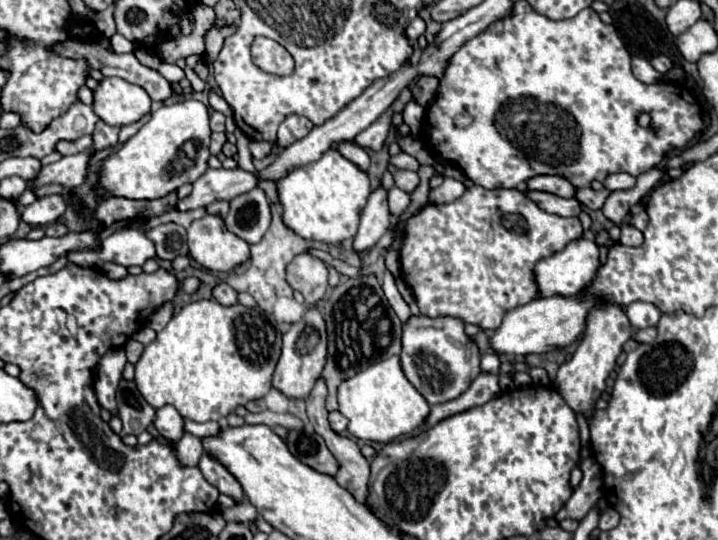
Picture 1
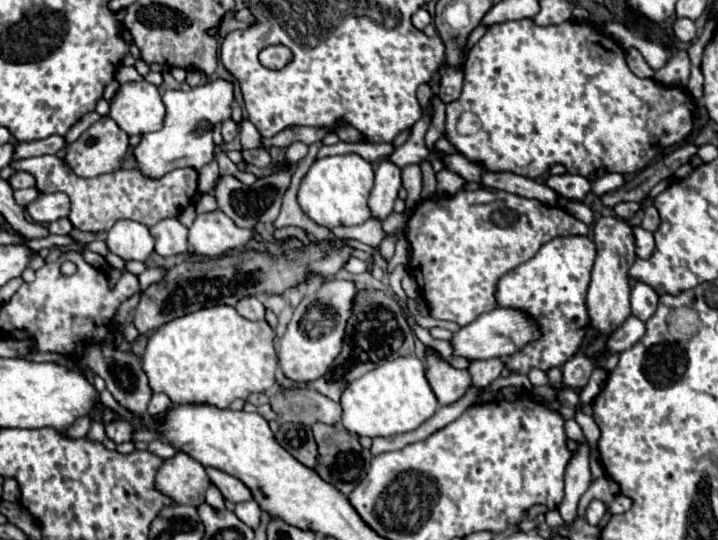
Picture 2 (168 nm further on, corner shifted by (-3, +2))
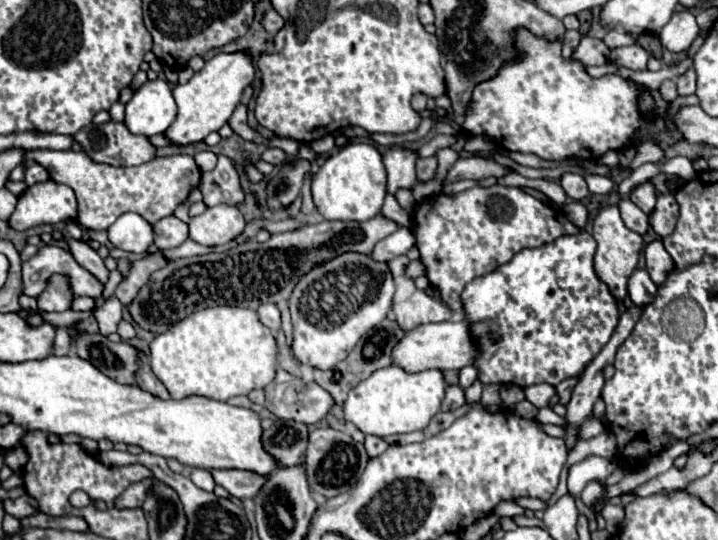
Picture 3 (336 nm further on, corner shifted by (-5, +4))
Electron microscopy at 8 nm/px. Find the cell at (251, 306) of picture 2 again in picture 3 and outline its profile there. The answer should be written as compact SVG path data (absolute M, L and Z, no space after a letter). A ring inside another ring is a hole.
M262 304L258 308L258 314L260 314L260 320L264 326L268 326L272 332L280 332L280 310L274 306L274 304Z

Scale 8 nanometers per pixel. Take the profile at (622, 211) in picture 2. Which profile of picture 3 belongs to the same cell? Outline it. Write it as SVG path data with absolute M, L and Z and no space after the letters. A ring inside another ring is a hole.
M620 200L620 214L622 214L622 220L624 220L624 224L630 228L630 230L634 230L634 232L638 232L638 234L646 234L646 230L650 228L650 224L648 224L648 216L632 202L632 200Z

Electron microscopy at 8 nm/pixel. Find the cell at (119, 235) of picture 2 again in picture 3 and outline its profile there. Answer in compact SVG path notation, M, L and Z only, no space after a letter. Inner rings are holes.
M128 212L108 228L108 238L120 250L142 254L152 244L152 226L140 214Z

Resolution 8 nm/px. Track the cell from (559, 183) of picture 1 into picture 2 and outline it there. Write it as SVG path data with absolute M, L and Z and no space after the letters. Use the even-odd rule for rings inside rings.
M560 174L560 176L548 176L546 186L556 190L560 196L568 200L584 200L584 196L590 192L590 180L576 174Z

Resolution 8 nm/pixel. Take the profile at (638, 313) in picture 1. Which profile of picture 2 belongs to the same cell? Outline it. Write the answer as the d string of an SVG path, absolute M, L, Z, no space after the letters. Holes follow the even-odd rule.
M636 282L630 294L630 306L632 306L632 314L642 322L646 322L650 320L650 316L654 316L658 308L658 294L648 284Z

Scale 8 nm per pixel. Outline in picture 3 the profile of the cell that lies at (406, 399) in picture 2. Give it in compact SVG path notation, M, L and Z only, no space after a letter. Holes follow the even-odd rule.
M388 366L376 370L348 392L348 398L344 402L344 418L346 422L358 426L364 434L372 436L390 436L390 434L424 430L430 418L436 412L440 412L446 386L448 384L440 370L424 370L418 374L408 374L398 366Z

